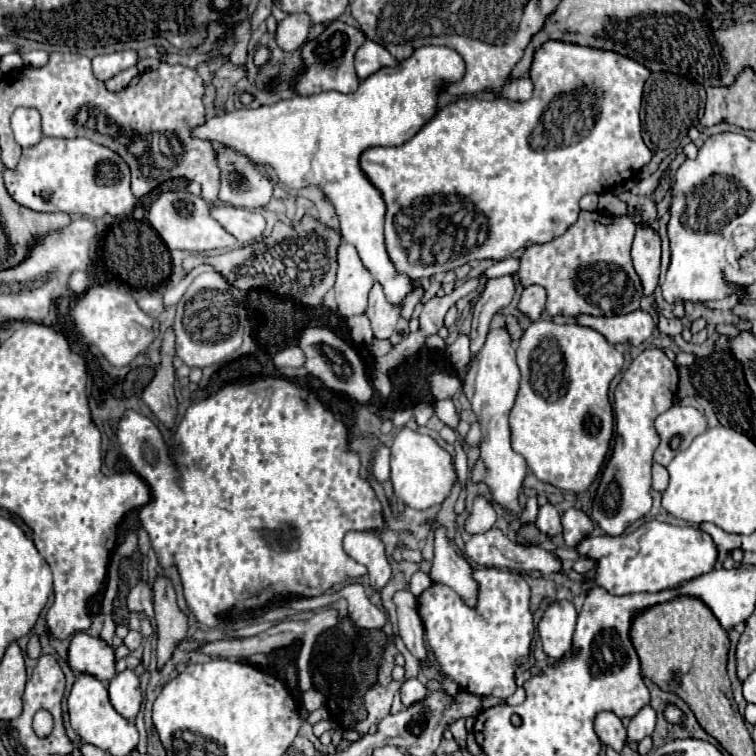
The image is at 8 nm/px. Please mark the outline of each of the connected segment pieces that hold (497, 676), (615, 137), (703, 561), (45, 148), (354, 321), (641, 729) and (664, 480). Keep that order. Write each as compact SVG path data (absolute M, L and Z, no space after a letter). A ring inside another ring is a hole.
M479 567L473 577L483 595L477 609L469 609L447 585L433 583L417 599L419 617L425 627L429 649L439 665L439 673L445 679L459 683L473 695L495 695L505 699L517 689L513 677L515 669L529 657L529 645L535 631L533 615L529 611L531 591L525 579L511 571Z
M547 41L543 43L535 55L533 63L529 69L529 79L533 81L533 95L527 101L511 101L511 99L495 99L495 101L481 101L481 99L457 99L443 109L435 113L435 117L407 143L399 147L371 147L361 155L361 167L371 179L371 183L383 193L383 199L387 203L387 217L385 217L385 243L387 243L387 253L395 267L403 273L409 273L409 277L433 277L437 273L445 273L449 269L457 269L473 259L507 259L511 257L517 249L527 249L537 243L547 243L559 235L563 235L579 217L579 199L587 193L605 193L617 183L623 183L631 179L637 171L641 171L649 161L651 161L651 151L641 139L641 119L639 119L639 109L641 109L641 97L643 97L643 87L649 77L649 69L645 65L639 65L637 61L631 61L629 57L623 57L619 53L611 51L601 51L601 49L591 49L583 45L571 45L567 41ZM549 107L549 141L539 141L541 135L533 139L533 133L541 129L543 121L541 115Z
M647 521L633 533L621 537L595 537L595 541L587 541L587 551L579 551L579 555L593 555L595 561L613 563L619 567L619 593L659 593L679 583L691 581L713 571L719 551L711 539L711 535L703 533L699 527L679 527L661 521Z
M43 137L35 147L23 149L15 169L5 169L5 187L9 195L23 207L41 213L69 213L89 219L101 219L105 213L123 217L135 207L129 189L129 167L111 149L89 139Z
M355 315L347 321L349 331L351 331L351 339L355 343L371 343L373 341L373 331L371 331L371 323L365 315Z
M645 705L629 723L627 727L627 735L629 735L629 743L633 741L641 741L643 737L651 735L657 723L657 713L651 705Z
M653 463L653 489L657 491L665 491L669 485L669 473L663 465Z

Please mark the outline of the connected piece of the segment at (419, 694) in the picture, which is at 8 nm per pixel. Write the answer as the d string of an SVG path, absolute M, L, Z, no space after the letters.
M413 677L413 679L403 681L403 685L401 685L401 701L403 701L405 707L413 705L415 701L425 699L425 695L427 695L427 687L419 679Z

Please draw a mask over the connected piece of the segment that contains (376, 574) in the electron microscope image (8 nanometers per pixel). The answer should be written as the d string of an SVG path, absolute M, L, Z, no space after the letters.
M349 531L343 539L343 545L349 557L367 567L371 587L383 589L391 577L391 567L385 557L385 545L379 535L367 531Z

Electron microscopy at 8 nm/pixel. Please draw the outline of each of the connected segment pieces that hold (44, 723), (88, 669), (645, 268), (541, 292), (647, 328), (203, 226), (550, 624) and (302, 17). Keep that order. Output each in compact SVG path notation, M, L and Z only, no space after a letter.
M39 710L33 718L33 729L36 735L40 738L45 738L50 735L52 727L52 717L47 710Z
M87 633L73 635L67 661L73 673L87 673L103 683L109 683L115 677L113 649L103 639L91 637Z
M637 229L633 241L633 265L643 283L643 293L653 295L659 283L659 261L661 261L661 239L653 229Z
M529 285L525 287L521 299L519 299L519 305L517 309L529 317L531 321L537 321L541 317L541 313L545 311L545 289L539 287L539 285Z
M633 311L627 315L615 317L591 317L591 315L577 315L579 325L591 327L599 331L609 343L629 343L641 345L653 333L653 317L645 311Z
M165 191L161 193L153 205L149 207L147 221L151 227L159 233L159 237L165 241L169 251L181 249L181 251L191 251L191 253L201 253L201 251L211 251L211 249L235 249L237 239L227 233L211 215L207 203L191 195L187 191Z
M553 601L545 607L537 625L543 651L551 659L561 659L571 651L571 637L577 621L577 611L571 601Z
M307 13L287 15L283 21L277 23L277 33L275 33L277 45L283 51L295 51L305 43L309 29L311 29L311 19Z

